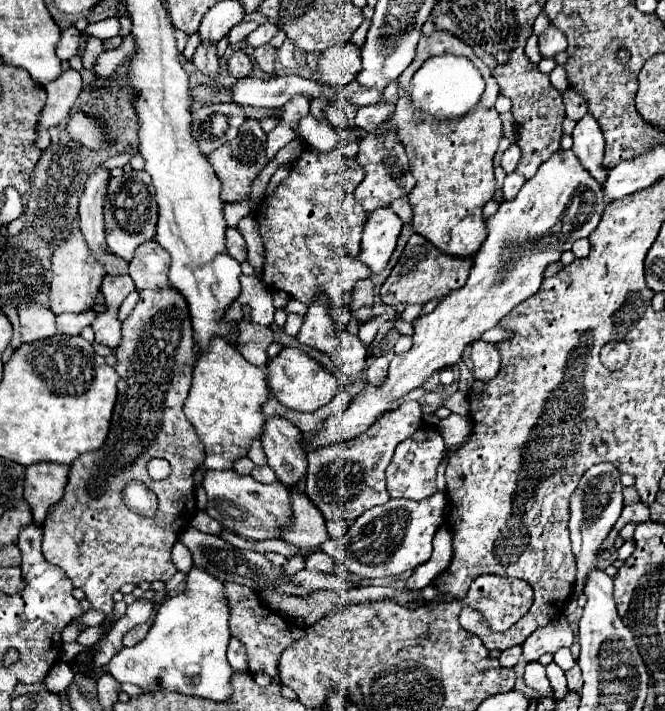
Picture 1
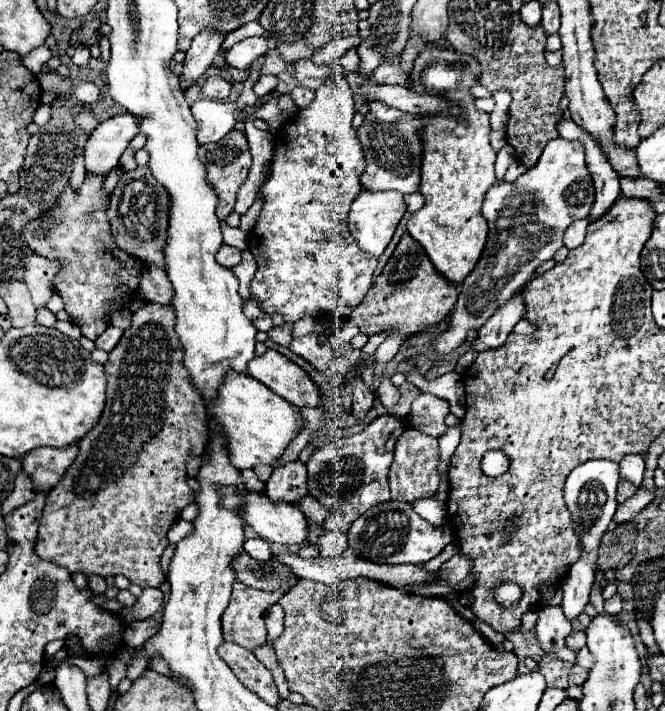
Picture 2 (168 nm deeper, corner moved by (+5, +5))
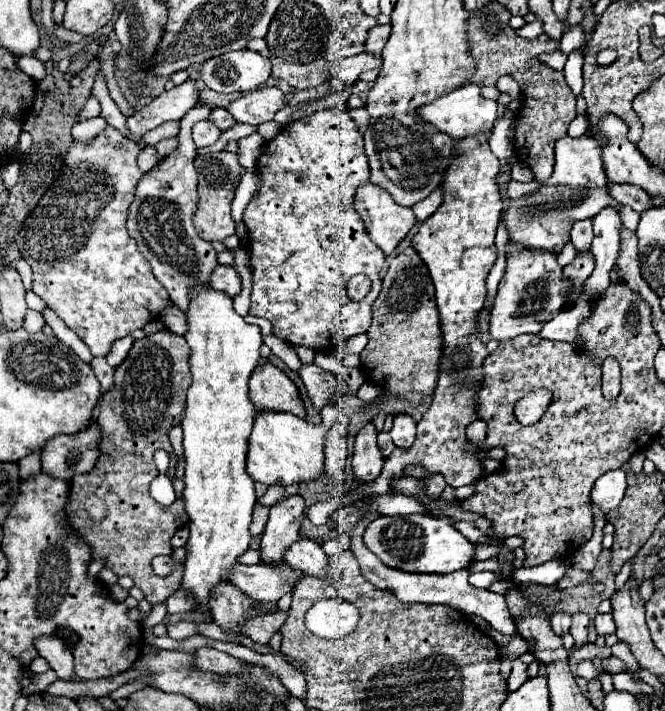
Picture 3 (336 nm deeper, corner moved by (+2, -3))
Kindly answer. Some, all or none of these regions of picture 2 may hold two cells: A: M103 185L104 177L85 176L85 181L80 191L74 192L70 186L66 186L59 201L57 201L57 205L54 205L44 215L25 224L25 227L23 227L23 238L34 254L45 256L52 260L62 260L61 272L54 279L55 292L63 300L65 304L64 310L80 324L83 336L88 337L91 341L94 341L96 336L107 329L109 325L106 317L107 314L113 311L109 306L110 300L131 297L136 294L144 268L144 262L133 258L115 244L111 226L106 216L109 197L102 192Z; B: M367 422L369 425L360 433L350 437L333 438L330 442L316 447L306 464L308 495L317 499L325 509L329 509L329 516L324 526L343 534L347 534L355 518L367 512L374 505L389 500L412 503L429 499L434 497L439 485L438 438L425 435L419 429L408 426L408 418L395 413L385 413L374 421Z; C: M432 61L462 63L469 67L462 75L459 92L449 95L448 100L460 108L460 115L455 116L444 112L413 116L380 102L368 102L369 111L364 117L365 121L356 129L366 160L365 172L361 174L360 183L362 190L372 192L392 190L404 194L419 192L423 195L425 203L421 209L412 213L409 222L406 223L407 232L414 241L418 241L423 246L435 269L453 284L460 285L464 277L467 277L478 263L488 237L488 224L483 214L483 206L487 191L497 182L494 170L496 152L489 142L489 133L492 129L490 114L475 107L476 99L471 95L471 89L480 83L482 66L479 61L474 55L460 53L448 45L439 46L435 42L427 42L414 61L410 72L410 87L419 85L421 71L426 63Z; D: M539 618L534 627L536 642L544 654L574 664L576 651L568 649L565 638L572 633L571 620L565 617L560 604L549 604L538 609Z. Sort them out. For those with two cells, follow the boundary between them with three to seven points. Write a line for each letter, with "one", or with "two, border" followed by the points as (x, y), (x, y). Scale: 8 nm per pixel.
A: one
B: two, border (407, 425), (394, 443), (393, 457), (388, 468), (387, 482), (391, 499)
C: two, border (416, 116), (421, 123), (419, 130), (421, 160), (418, 191)
D: one

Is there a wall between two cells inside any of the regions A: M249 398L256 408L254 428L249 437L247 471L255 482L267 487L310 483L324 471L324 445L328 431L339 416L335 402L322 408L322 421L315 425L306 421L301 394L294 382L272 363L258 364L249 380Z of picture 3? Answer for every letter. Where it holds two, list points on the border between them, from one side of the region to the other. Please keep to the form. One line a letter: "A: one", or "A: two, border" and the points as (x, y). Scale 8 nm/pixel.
A: two, border (257, 412), (290, 412), (304, 419)

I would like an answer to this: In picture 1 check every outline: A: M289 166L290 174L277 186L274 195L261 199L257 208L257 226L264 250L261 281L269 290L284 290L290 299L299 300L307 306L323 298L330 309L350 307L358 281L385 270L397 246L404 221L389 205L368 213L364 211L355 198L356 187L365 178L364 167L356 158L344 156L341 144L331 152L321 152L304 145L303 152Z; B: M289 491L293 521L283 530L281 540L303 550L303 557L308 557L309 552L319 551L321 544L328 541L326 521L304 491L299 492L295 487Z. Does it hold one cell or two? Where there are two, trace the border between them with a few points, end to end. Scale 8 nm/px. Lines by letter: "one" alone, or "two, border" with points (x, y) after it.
A: two, border (367, 213), (364, 216), (358, 258), (373, 273)
B: one

